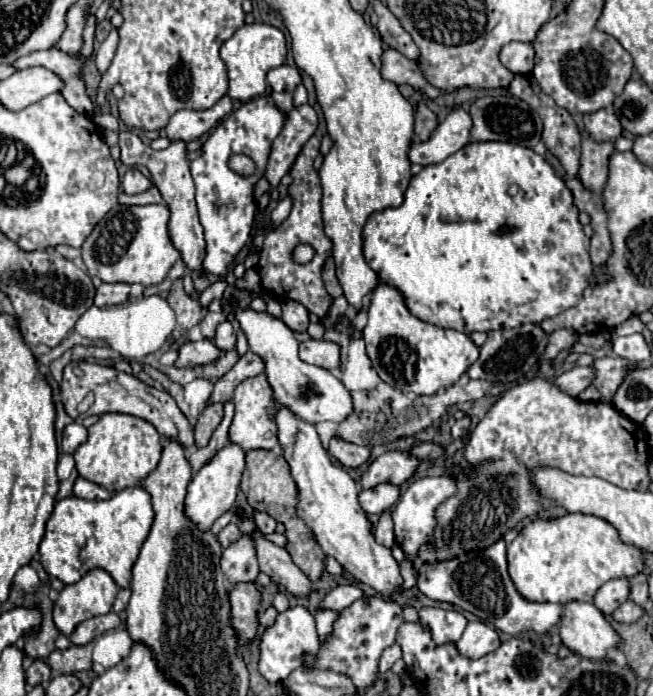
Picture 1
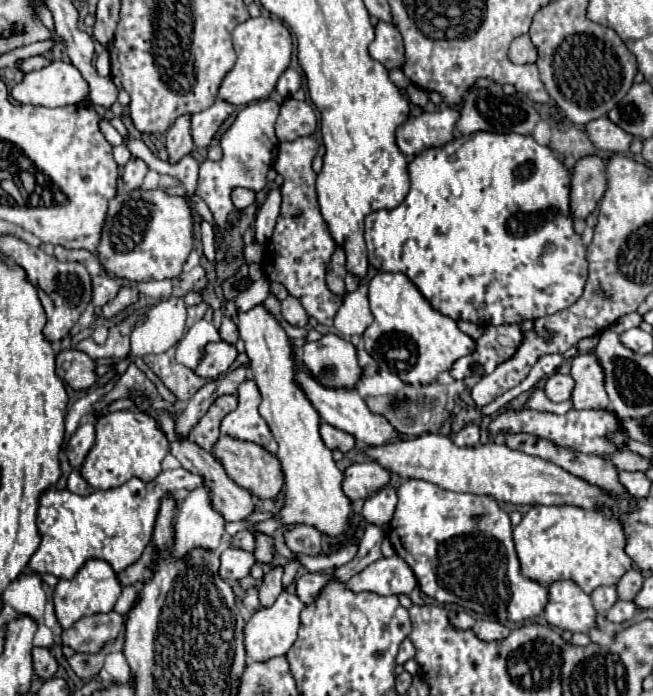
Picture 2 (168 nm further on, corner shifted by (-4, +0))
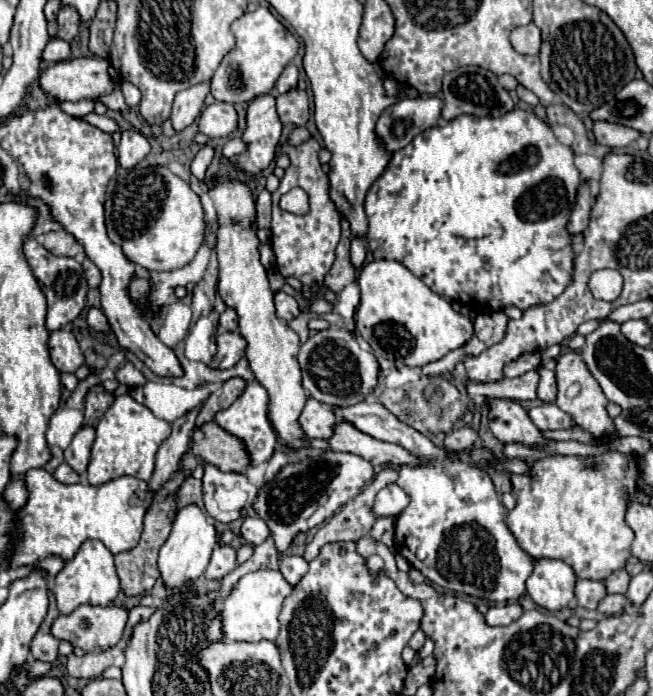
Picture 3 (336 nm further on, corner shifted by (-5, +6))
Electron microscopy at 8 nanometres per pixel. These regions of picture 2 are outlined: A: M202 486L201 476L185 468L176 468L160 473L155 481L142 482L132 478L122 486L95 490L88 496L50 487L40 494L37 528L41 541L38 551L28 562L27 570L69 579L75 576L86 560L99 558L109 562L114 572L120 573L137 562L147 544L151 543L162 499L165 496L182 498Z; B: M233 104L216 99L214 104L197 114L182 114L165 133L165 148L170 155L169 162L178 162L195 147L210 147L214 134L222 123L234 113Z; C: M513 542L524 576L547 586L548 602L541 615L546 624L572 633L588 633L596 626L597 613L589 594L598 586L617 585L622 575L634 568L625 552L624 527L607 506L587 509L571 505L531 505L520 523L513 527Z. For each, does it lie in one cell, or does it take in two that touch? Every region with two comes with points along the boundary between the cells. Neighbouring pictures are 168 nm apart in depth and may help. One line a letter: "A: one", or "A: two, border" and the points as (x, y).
A: one
B: two, border (191, 115), (190, 134), (195, 146)
C: two, border (547, 587), (554, 580), (567, 578), (572, 580), (588, 595)

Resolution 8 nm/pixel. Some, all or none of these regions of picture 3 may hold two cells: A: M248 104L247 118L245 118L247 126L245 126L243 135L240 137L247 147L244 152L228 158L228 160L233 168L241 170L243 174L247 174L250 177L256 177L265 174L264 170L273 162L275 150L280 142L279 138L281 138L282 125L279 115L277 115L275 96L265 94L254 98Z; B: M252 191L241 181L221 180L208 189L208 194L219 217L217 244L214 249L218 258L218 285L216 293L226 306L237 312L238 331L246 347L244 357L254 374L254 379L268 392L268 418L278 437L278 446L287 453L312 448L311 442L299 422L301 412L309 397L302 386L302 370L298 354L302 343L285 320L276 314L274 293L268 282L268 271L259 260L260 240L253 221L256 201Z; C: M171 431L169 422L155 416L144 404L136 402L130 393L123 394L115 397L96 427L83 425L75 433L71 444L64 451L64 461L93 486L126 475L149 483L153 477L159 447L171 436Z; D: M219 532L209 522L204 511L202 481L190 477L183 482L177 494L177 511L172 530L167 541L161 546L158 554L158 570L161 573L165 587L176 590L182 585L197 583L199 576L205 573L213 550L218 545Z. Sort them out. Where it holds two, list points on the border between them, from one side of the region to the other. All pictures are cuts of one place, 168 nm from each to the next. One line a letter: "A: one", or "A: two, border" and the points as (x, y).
A: one
B: one
C: two, border (96, 427), (89, 452), (84, 476)
D: two, border (177, 509), (187, 503), (196, 503), (203, 509)

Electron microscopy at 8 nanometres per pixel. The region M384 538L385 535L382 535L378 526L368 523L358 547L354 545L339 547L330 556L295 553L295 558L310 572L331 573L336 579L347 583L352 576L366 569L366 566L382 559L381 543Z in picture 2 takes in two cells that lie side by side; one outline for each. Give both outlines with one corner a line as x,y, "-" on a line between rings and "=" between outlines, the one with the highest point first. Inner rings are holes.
368,523
368,527
365,529
360,543
358,544
357,548
359,548
359,550
355,558
345,566
335,570
335,578
347,583
352,576
366,569
366,566
382,559
381,543
384,538
385,535
382,535
378,526
=
354,545
339,547
336,552
330,556
308,556
306,554
295,553
295,558
300,561
302,566
305,566
308,571
327,572
334,574
334,571
348,564
355,558
359,548

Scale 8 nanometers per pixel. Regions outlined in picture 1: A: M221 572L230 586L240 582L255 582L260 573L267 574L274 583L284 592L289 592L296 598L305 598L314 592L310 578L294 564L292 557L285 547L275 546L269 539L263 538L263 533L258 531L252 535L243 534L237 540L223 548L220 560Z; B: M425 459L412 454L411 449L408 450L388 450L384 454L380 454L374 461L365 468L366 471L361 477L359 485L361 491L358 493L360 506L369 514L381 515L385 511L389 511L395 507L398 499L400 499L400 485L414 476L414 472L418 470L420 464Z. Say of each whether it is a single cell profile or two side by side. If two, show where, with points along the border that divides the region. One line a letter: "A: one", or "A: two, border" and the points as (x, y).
A: two, border (251, 535), (257, 564), (261, 572)
B: two, border (399, 485), (385, 481), (377, 483), (372, 487), (361, 489)

